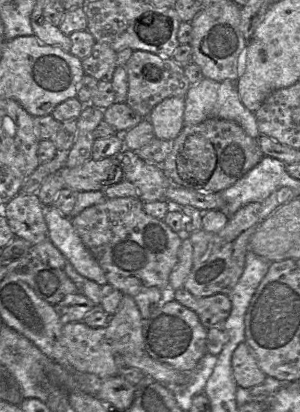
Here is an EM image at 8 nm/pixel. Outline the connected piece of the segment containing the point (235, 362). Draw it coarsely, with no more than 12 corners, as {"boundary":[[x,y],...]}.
{"boundary":[[246,342],[233,352],[237,387],[249,389],[266,378]]}

